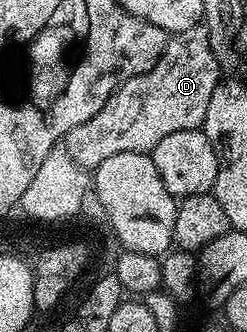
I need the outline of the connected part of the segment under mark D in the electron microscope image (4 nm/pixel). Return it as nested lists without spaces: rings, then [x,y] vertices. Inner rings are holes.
[[[194,31],[181,32],[172,35],[167,42],[165,54],[145,74],[137,74],[121,84],[113,95],[89,118],[87,122],[81,122],[65,138],[65,150],[77,162],[77,166],[93,170],[105,162],[105,158],[113,158],[113,154],[125,154],[126,152],[150,153],[168,134],[177,134],[177,130],[202,129],[205,110],[209,106],[209,98],[213,98],[213,90],[221,82],[221,73],[217,60],[210,49],[210,43],[206,35],[195,36]]]

